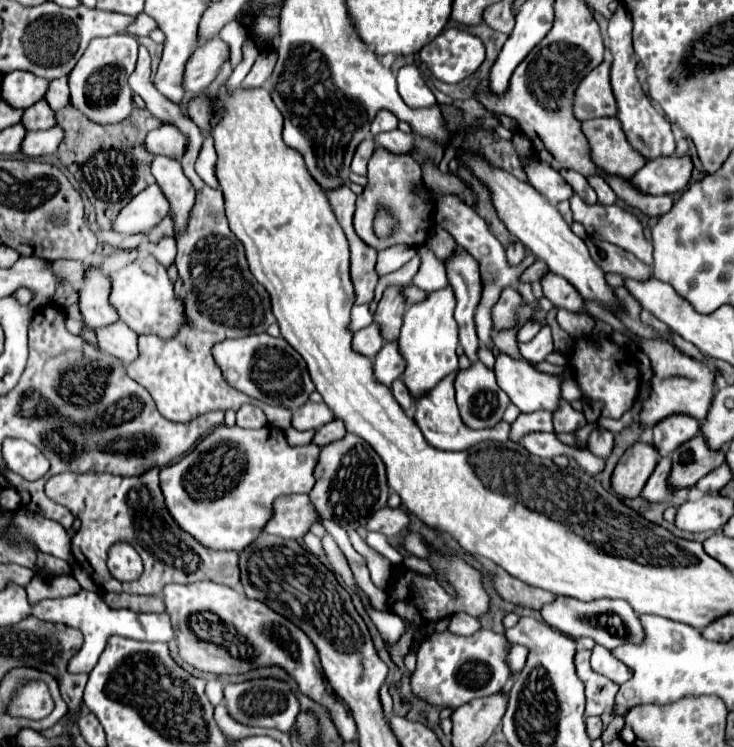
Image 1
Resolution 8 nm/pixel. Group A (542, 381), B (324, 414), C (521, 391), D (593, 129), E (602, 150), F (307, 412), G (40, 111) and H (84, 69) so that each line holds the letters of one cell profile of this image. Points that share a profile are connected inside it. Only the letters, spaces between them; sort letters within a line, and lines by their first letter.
A C
B F
D E
G
H

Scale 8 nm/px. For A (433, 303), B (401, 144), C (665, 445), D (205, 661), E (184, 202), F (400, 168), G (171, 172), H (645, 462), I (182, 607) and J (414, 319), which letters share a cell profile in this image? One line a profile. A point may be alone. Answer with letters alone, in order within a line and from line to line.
A J
B
C
D I
E G
F
H

